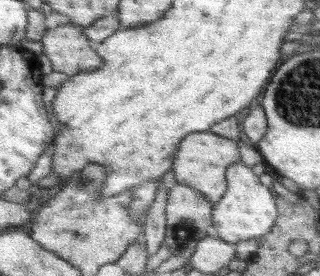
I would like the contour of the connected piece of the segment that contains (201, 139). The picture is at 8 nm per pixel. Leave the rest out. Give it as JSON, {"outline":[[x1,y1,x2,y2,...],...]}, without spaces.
{"outline":[[210,131,192,133,180,144,175,156,173,172,177,183,185,183,193,190,201,192,212,204,216,205,226,195,226,173,232,165,239,163,239,144,225,136]]}

